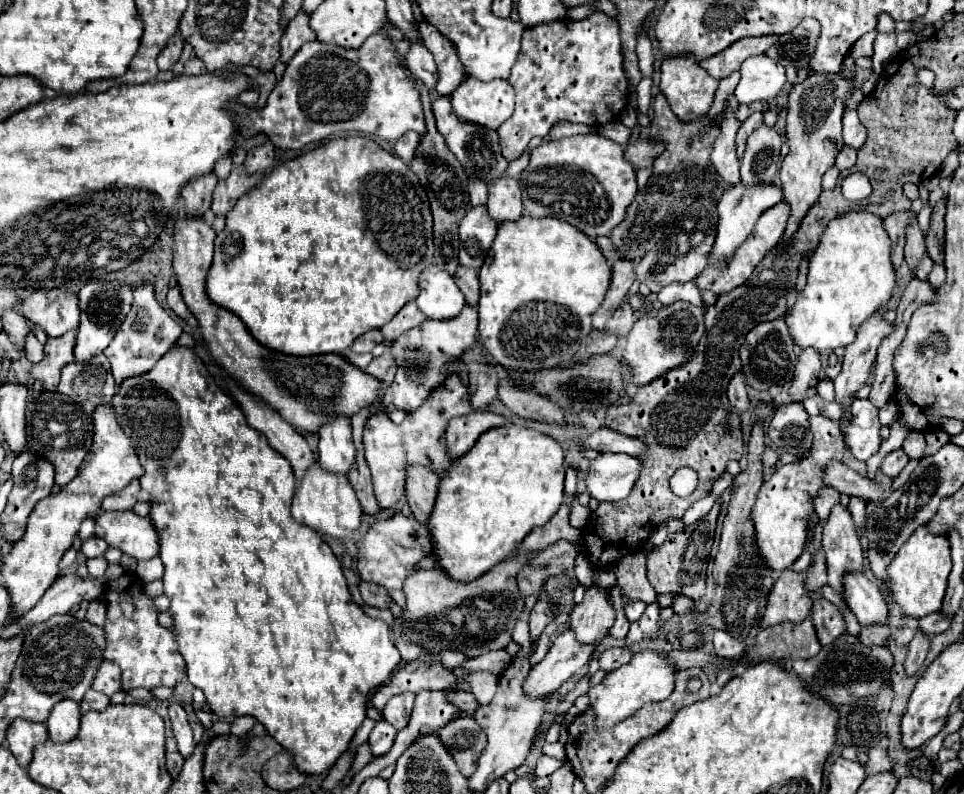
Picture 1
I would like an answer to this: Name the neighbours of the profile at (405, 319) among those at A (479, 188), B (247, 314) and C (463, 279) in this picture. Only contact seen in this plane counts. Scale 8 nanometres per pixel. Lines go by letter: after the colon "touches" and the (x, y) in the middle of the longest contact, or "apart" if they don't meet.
A: apart
B: touches (397, 312)
C: apart

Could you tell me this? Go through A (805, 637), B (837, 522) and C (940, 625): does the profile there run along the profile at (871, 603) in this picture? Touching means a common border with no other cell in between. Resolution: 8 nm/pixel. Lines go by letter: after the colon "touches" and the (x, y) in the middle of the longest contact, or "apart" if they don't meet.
A: apart
B: touches (846, 573)
C: apart

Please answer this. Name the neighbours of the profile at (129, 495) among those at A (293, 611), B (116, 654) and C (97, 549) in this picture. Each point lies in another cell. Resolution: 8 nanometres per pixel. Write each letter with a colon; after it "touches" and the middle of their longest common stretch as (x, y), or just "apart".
A: touches (140, 487)
B: apart
C: apart

